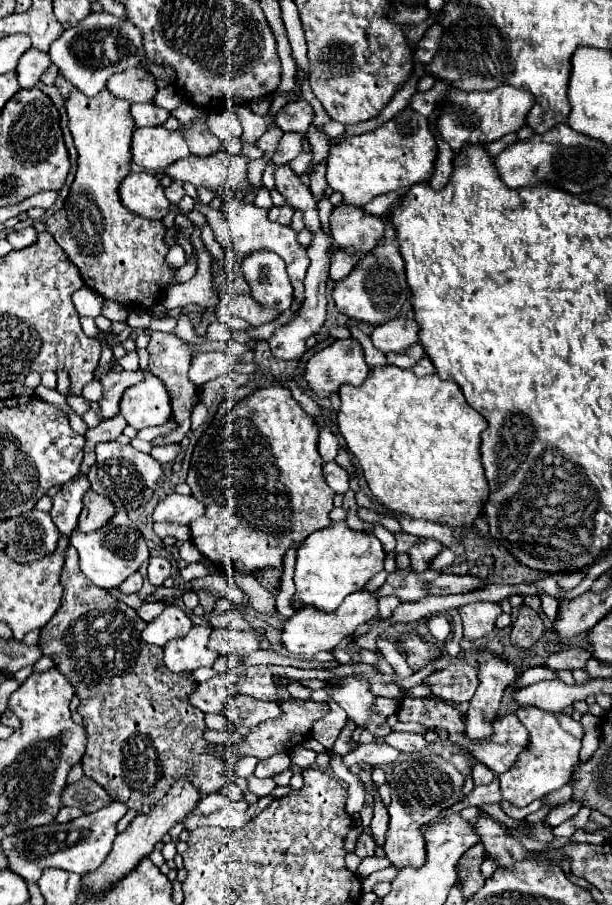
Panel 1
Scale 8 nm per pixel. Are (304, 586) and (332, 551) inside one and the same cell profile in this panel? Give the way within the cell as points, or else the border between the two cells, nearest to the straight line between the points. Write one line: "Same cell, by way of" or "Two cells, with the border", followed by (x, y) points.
Same cell, by way of (304, 584), (319, 583)

